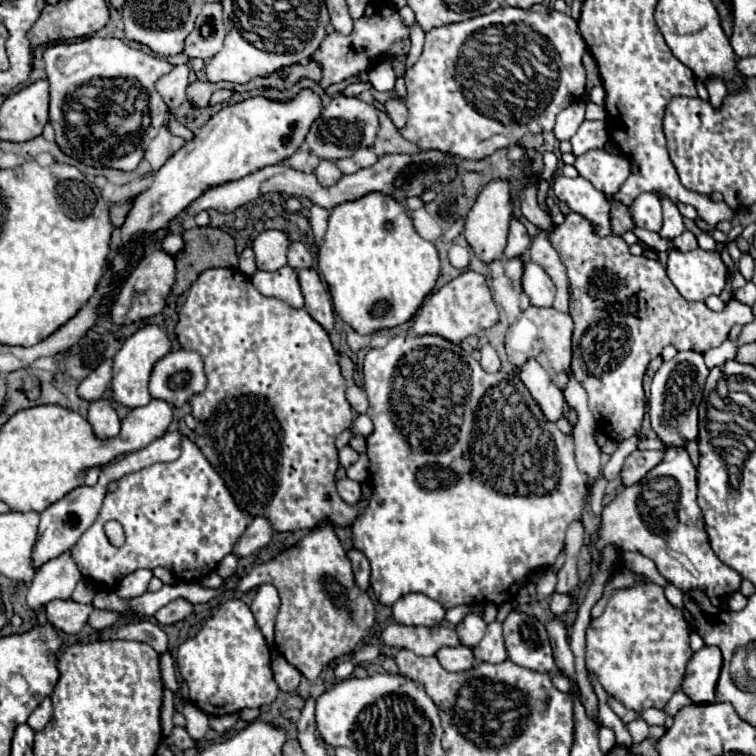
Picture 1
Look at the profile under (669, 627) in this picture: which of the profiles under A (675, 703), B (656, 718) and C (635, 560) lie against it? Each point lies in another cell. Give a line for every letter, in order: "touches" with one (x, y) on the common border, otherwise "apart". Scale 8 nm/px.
A: touches (670, 697)
B: touches (652, 707)
C: touches (655, 583)

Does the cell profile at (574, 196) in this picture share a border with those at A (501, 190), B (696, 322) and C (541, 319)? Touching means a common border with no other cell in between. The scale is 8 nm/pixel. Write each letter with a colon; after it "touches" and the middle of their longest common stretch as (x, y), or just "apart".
A: apart
B: touches (591, 223)
C: apart

